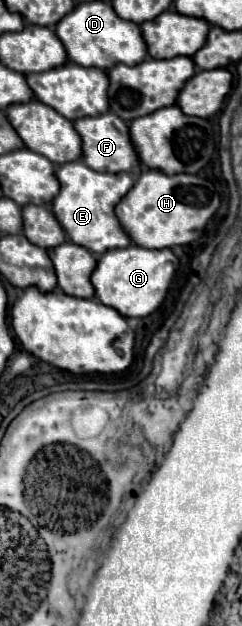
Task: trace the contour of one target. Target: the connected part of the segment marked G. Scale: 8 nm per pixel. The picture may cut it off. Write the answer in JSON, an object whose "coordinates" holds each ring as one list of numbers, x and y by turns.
{"coordinates":[[129,245,125,249,109,249,97,259,97,267,91,273,91,283,95,287,95,297,117,309,123,317,147,317,165,299,169,283,175,275,177,257,171,249,145,249,139,245]]}

